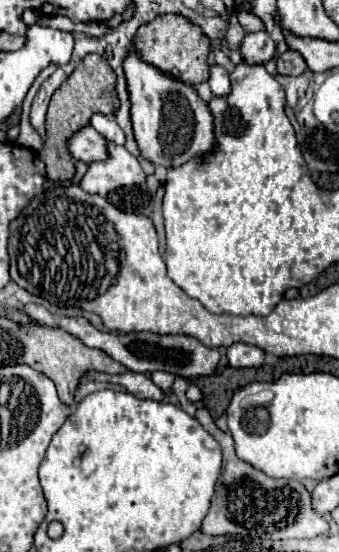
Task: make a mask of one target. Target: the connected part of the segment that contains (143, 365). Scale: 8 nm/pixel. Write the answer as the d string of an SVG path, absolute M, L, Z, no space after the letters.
M28 304L24 308L24 312L40 322L40 324L48 324L48 326L58 326L70 334L74 334L76 338L80 338L86 346L90 348L100 348L104 350L112 360L124 364L128 370L140 372L140 374L154 374L158 370L168 372L172 376L184 378L186 382L192 382L196 378L202 376L212 376L218 368L220 362L220 352L216 348L208 348L204 346L198 338L194 336L182 336L182 334L152 334L152 332L138 332L138 334L110 334L110 332L100 332L96 330L88 320L84 318L60 318L50 314L46 308L36 306L36 304Z

